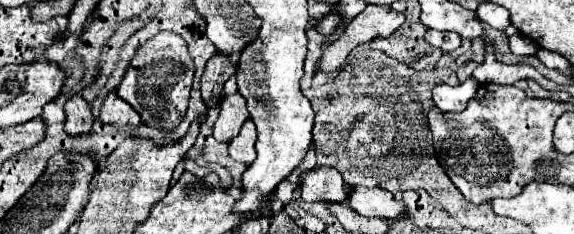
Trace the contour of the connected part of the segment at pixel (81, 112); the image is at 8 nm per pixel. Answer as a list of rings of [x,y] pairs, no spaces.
[[[73,94],[65,104],[65,128],[69,134],[81,134],[91,130],[91,110],[87,100],[81,94]]]

